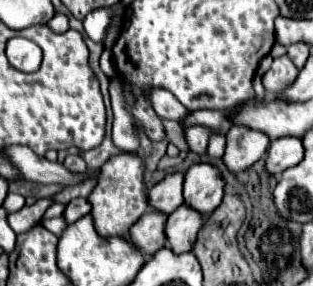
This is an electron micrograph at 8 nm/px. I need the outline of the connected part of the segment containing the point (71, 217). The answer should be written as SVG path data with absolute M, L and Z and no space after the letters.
M76 198L72 202L66 204L64 208L64 218L66 218L66 224L72 224L76 222L78 218L86 216L90 212L90 206L88 206L88 200L86 198Z

